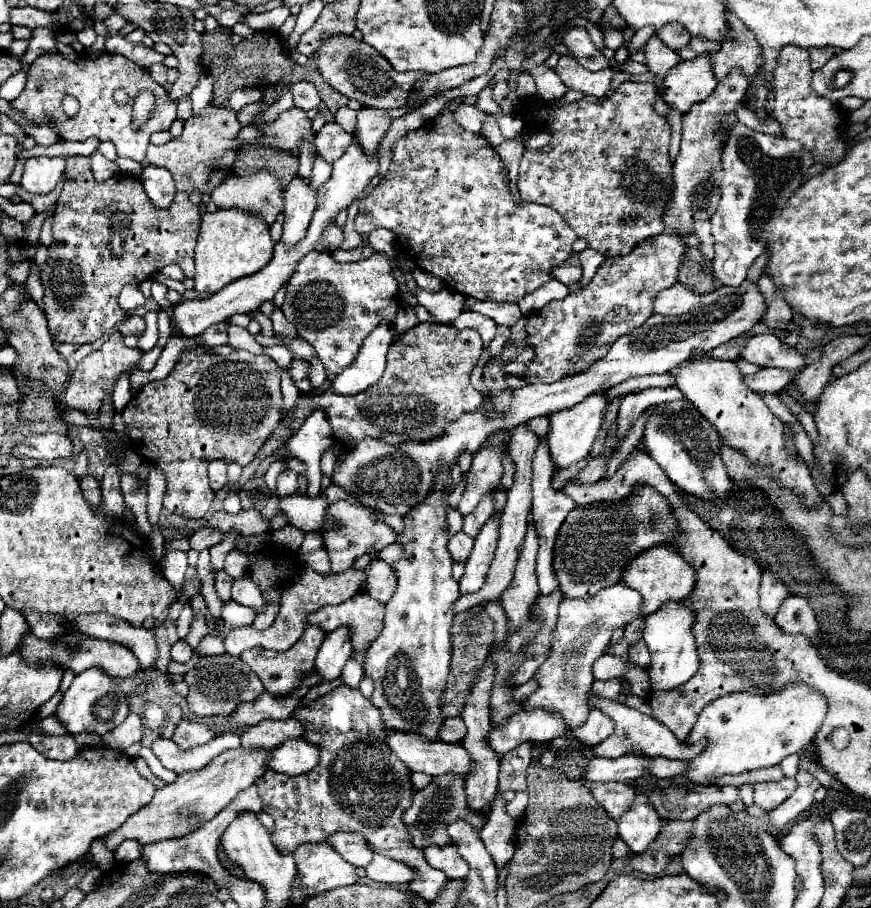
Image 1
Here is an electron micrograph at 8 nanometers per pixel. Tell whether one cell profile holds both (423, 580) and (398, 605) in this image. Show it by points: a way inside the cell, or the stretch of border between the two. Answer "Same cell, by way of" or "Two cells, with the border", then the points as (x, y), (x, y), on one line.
Same cell, by way of (410, 589)

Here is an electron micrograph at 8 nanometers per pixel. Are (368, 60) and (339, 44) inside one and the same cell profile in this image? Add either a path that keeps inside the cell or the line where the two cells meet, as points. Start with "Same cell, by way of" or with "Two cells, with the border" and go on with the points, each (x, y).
Same cell, by way of (353, 53)

